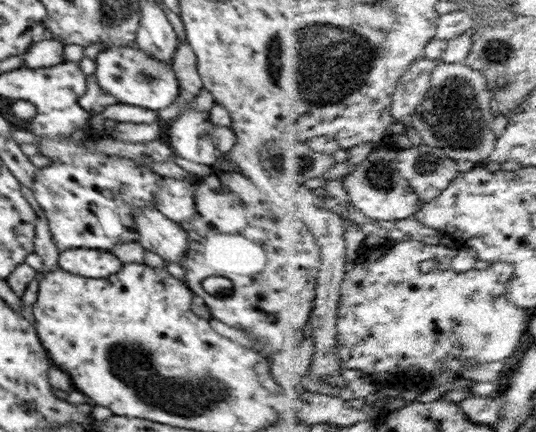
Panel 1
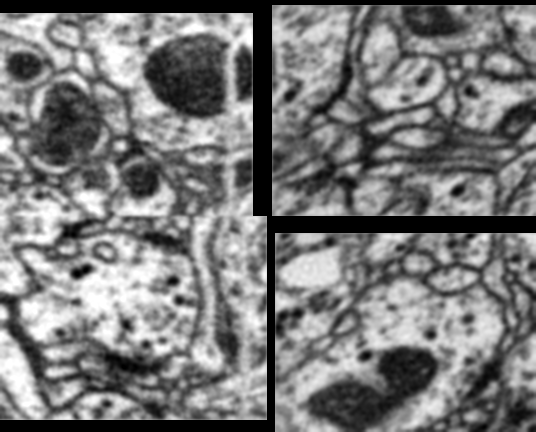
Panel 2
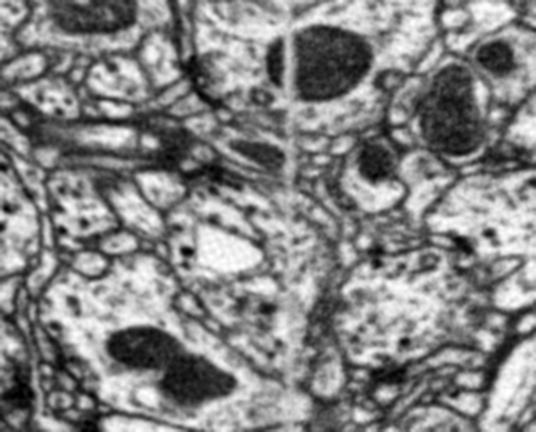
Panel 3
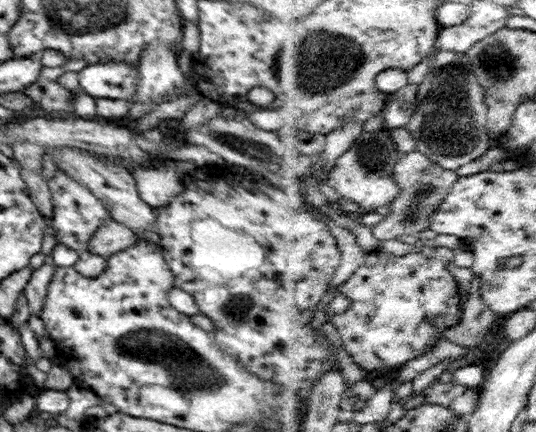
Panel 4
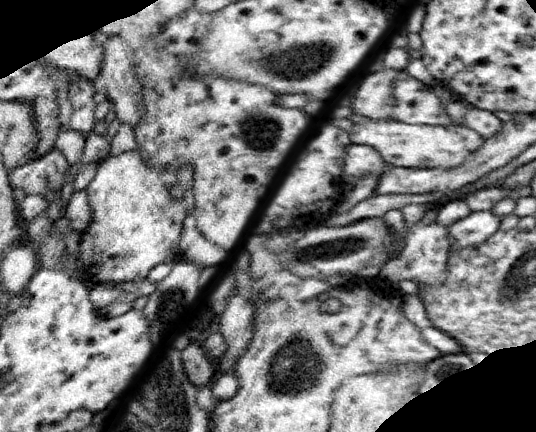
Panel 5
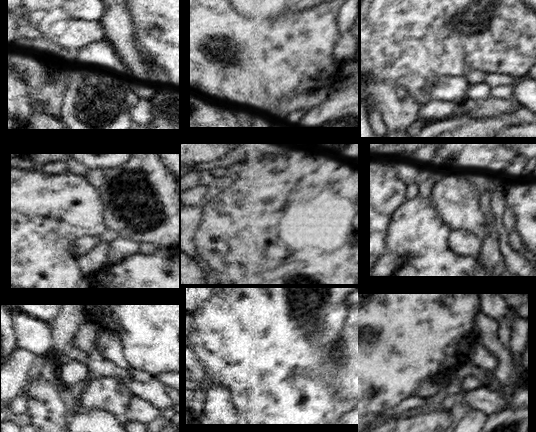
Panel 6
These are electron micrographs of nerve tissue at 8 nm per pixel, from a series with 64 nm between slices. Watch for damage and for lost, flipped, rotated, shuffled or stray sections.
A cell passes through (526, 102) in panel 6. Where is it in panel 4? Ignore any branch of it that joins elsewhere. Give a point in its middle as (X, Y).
(15, 76)

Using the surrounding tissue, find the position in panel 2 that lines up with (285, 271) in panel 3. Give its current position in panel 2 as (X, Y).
(248, 258)

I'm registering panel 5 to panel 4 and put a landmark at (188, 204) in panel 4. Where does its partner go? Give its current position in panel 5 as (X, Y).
(321, 169)

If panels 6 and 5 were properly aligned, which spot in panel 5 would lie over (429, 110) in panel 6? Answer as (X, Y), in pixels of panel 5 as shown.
(455, 214)

